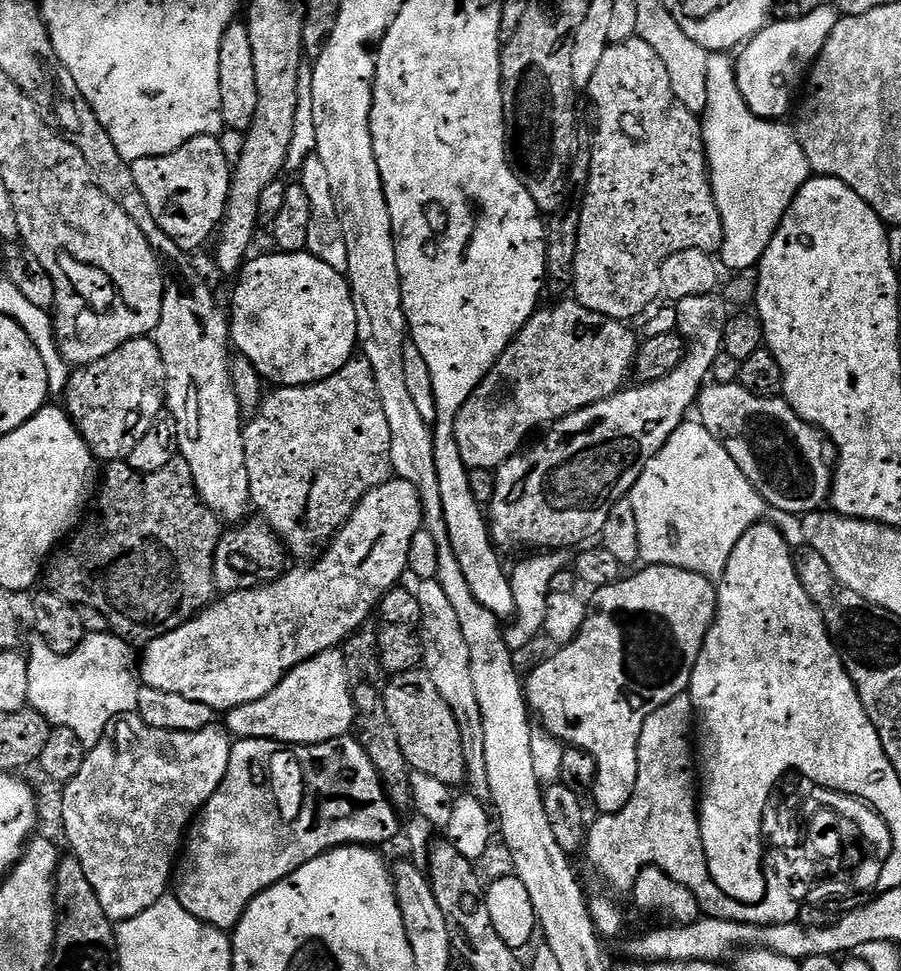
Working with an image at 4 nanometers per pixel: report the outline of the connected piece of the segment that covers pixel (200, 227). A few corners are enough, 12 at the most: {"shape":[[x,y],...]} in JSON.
{"shape":[[214,136],[131,161],[185,253],[213,239],[232,185]]}

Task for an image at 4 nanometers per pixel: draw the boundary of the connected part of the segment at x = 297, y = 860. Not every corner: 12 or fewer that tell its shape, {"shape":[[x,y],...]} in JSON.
{"shape":[[237,739],[174,869],[194,918],[402,820],[359,739]]}

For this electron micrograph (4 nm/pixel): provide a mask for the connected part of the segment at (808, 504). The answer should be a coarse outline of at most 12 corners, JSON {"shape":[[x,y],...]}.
{"shape":[[700,390],[698,420],[776,512],[829,503],[838,453],[773,397]]}

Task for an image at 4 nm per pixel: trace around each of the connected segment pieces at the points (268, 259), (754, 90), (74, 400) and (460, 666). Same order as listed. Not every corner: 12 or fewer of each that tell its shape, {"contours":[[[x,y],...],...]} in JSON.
{"contours":[[[273,251],[238,273],[230,340],[293,388],[358,348],[345,273]],[[838,13],[776,19],[739,49],[736,85],[760,118],[793,111]],[[139,336],[77,367],[62,404],[97,461],[120,462],[166,408]],[[439,580],[415,585],[423,667],[458,722],[466,784],[488,796],[470,646]]]}

